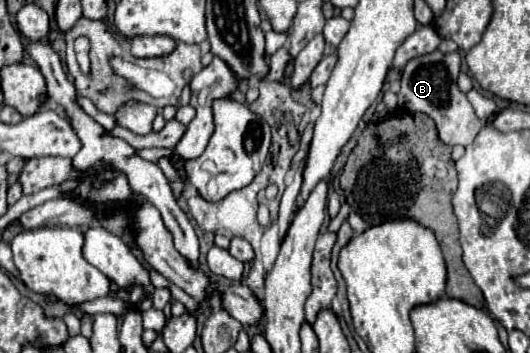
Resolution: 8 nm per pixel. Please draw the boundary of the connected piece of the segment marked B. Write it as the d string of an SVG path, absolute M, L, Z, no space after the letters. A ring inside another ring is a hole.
M438 49L420 57L410 59L402 69L402 87L398 93L398 105L408 111L420 111L428 115L446 145L470 145L484 123L476 117L470 101L458 89L456 79L460 73L462 59L458 53L440 53Z

